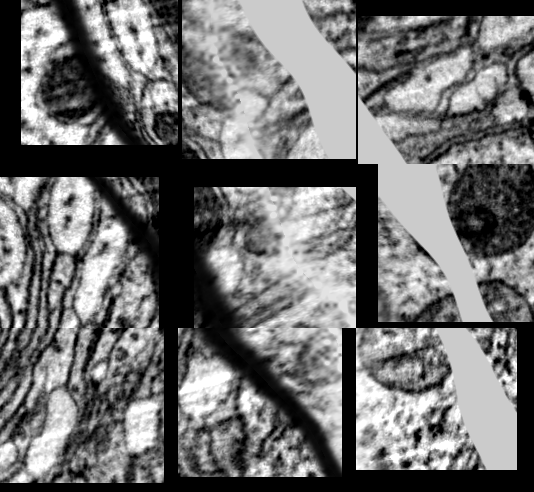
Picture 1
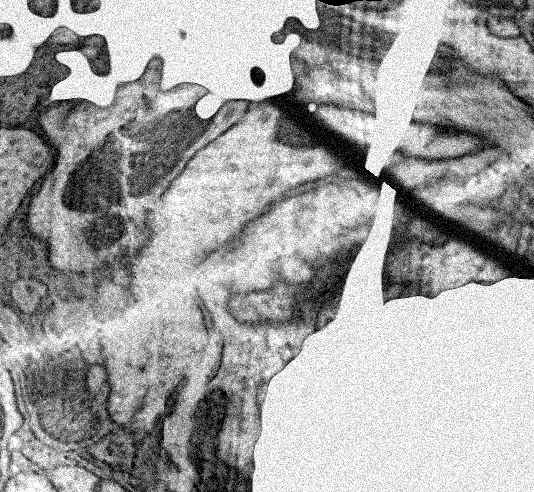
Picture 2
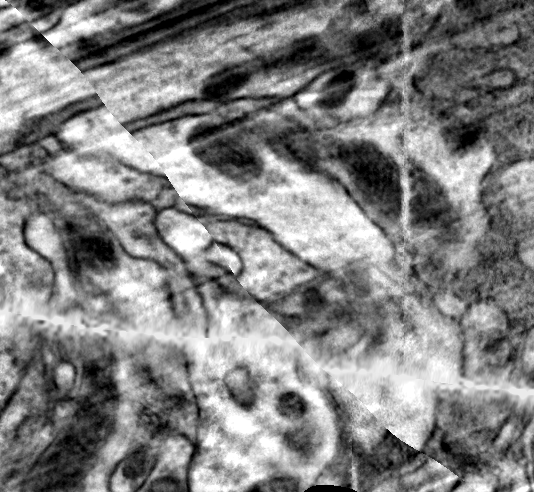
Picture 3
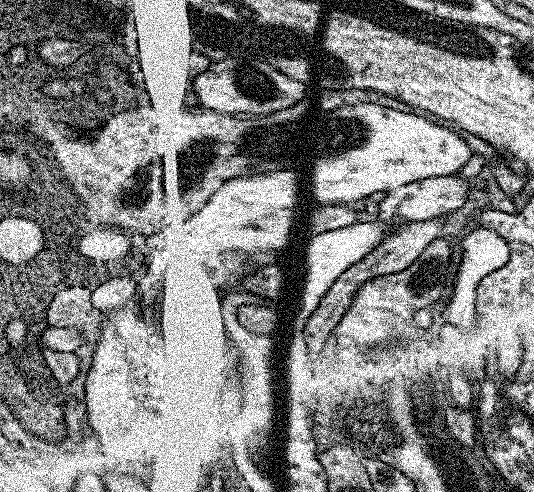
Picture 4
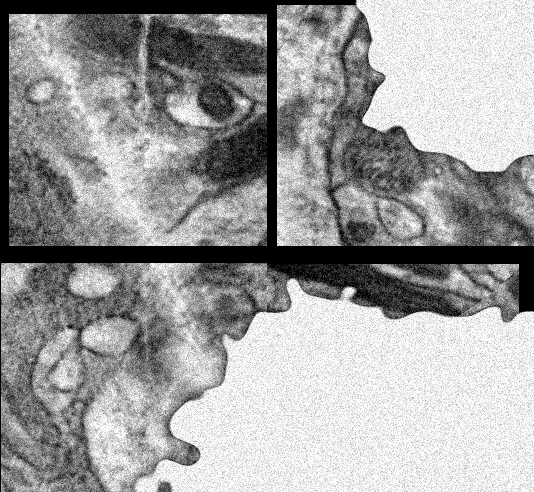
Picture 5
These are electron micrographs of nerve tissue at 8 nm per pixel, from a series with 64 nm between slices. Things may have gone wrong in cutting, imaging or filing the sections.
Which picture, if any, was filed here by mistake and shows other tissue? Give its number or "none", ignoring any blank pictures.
1

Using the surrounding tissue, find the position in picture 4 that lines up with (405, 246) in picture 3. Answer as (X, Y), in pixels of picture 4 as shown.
(157, 236)

